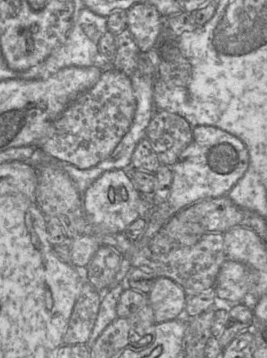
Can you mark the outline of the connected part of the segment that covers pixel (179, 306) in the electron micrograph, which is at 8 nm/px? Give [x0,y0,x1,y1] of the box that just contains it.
[147,278,187,323]

